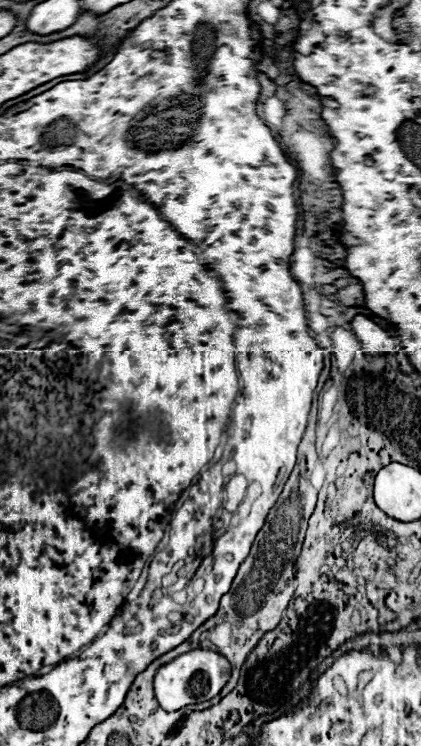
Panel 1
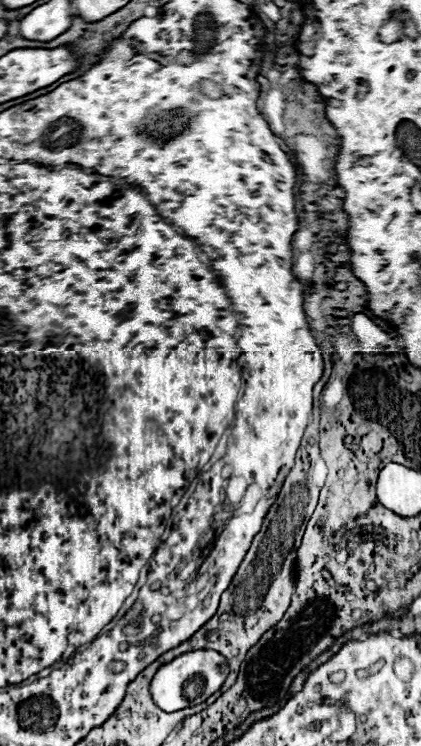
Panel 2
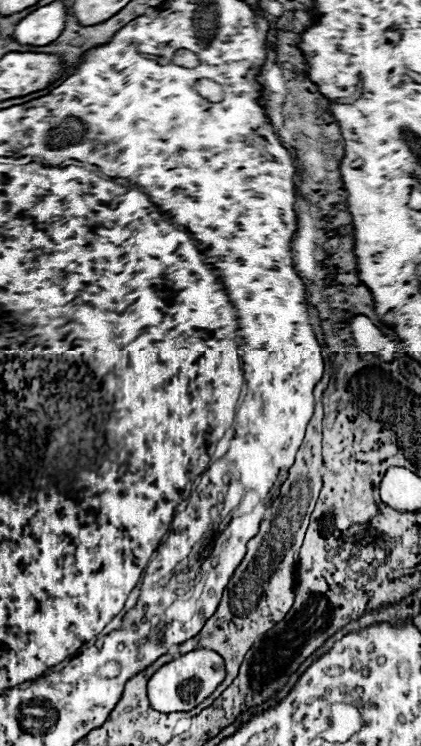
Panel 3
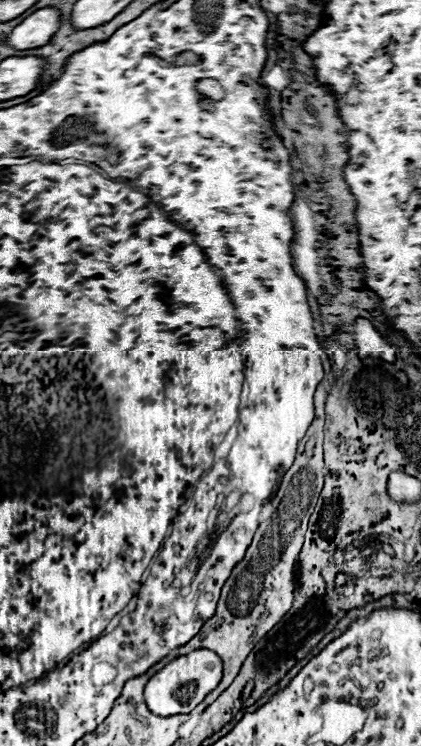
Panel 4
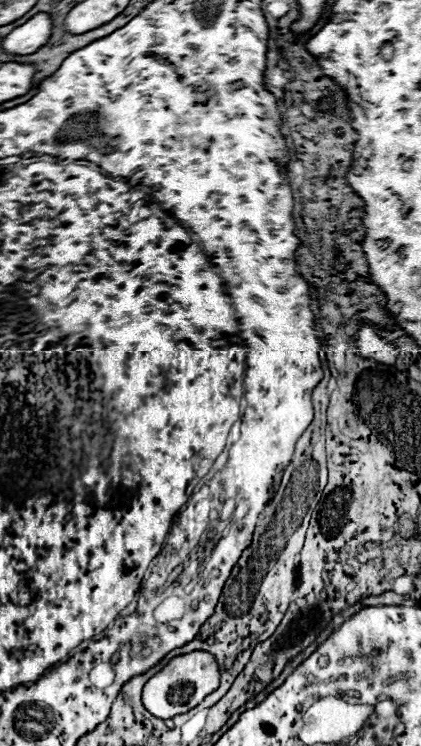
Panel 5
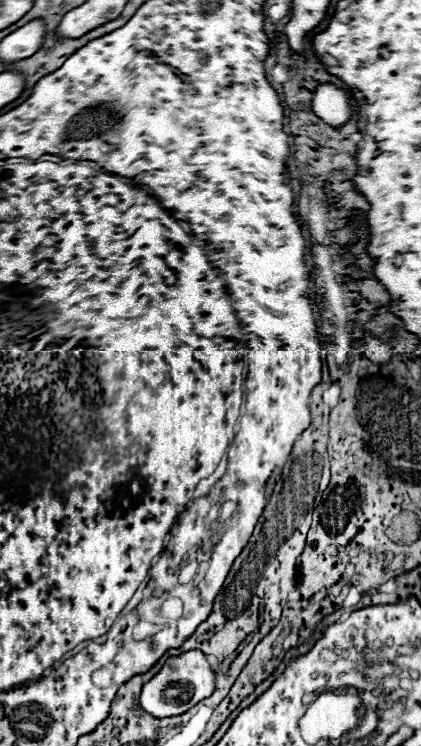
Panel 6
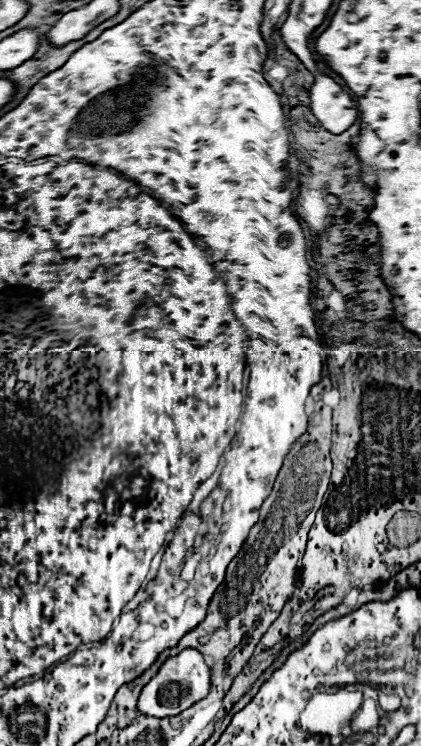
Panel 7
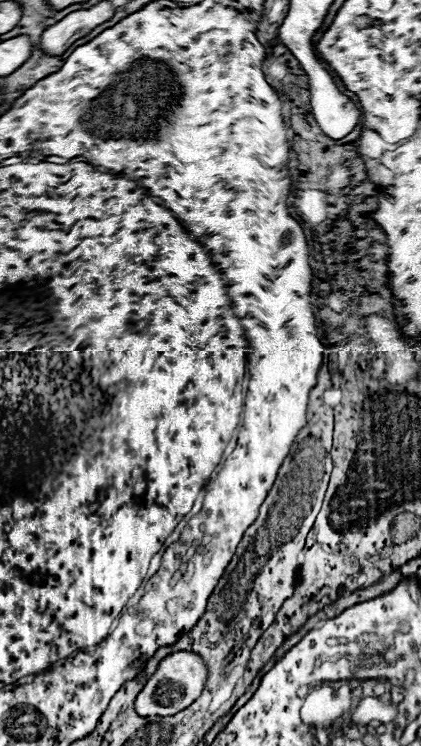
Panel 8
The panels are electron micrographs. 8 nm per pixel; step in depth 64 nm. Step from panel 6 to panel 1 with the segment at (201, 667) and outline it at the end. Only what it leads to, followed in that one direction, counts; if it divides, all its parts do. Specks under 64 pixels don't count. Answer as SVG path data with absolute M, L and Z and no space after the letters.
M192 650L160 666L154 676L154 694L162 708L180 710L188 704L200 704L220 694L230 680L230 662L214 650Z

